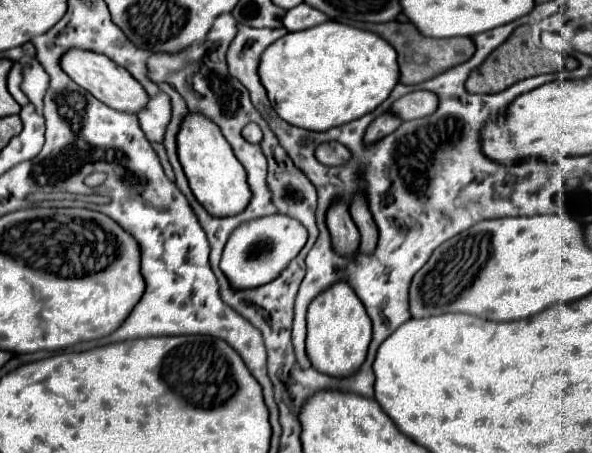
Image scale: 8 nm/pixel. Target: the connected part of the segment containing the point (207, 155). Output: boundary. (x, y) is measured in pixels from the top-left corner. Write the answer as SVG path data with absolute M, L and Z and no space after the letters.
M188 114L178 132L178 158L196 200L214 218L228 218L244 212L252 192L248 190L244 166L240 166L220 128L200 114Z

